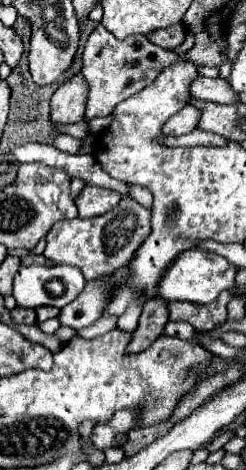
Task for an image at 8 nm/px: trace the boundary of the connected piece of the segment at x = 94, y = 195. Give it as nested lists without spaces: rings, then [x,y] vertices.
[[[85,185],[83,191],[77,195],[75,205],[77,205],[78,217],[82,219],[99,216],[107,213],[121,201],[121,195],[113,189],[103,189],[97,185]]]

